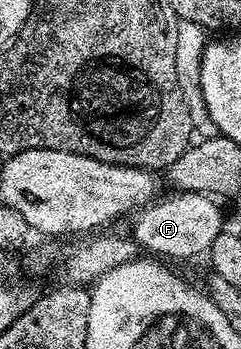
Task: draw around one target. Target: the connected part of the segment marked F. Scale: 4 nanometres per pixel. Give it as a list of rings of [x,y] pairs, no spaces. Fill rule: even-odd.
[[[196,190],[171,193],[171,198],[163,202],[154,200],[141,211],[142,214],[134,222],[132,238],[139,247],[152,250],[153,255],[163,259],[194,258],[197,254],[205,255],[209,251],[212,240],[220,236],[224,229],[222,210],[209,194],[200,194]]]

